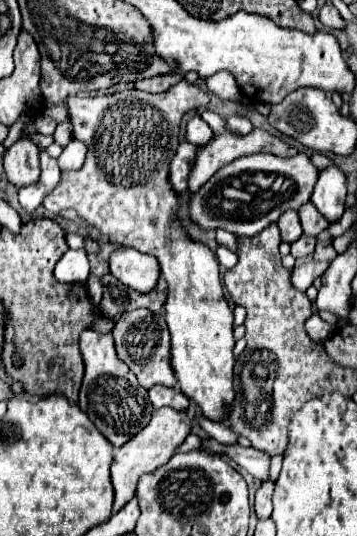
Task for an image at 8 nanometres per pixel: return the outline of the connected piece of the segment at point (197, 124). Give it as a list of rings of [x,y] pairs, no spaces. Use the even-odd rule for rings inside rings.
[[[195,115],[189,123],[187,123],[187,141],[195,143],[195,145],[203,145],[211,139],[213,131],[211,127],[207,127],[207,123],[203,123],[203,119],[199,115]]]

